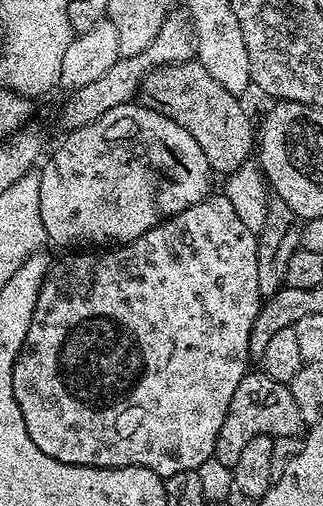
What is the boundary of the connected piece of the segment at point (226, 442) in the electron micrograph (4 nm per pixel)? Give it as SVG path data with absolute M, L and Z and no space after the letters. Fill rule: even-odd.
M247 372L243 380L239 380L239 388L235 388L235 396L231 396L227 416L223 416L219 440L215 440L213 457L219 460L219 464L227 464L231 468L239 460L247 440L255 440L255 436L296 438L307 426L303 416L299 416L299 407L295 405L295 399L286 383L275 380L264 372L253 373Z

